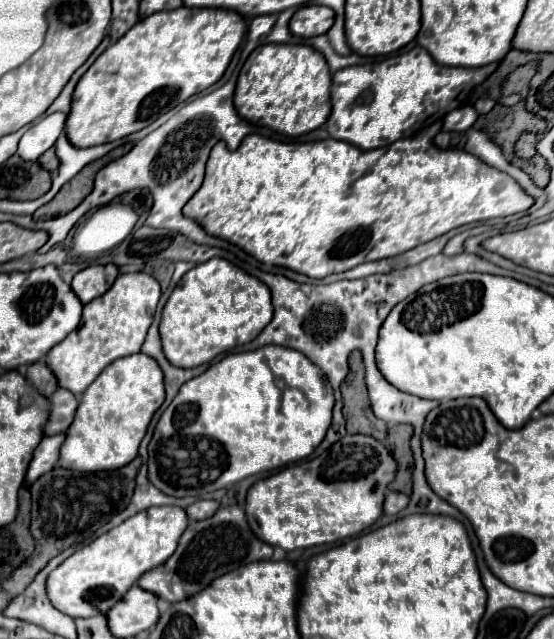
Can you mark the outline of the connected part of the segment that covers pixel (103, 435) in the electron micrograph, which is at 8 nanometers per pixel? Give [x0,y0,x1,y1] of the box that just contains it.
[56,353,164,473]

